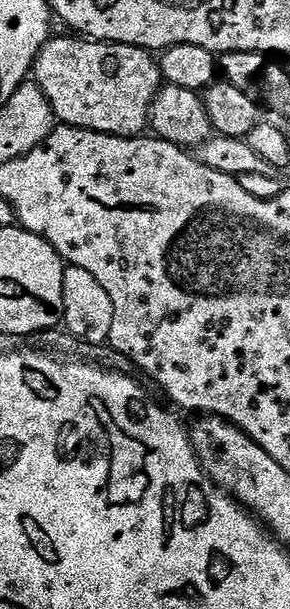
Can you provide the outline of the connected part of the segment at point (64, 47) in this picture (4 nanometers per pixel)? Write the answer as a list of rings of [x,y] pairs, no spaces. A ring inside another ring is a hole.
[[[52,36],[41,48],[33,81],[49,100],[62,125],[122,138],[140,137],[151,121],[151,105],[163,82],[156,55],[139,46],[97,42],[83,36]]]

